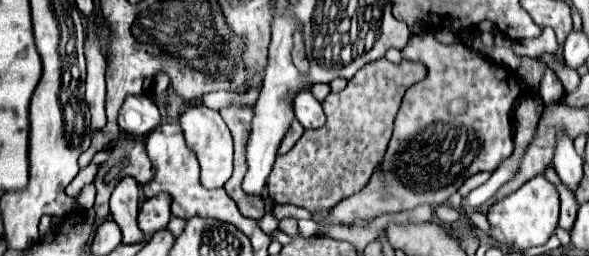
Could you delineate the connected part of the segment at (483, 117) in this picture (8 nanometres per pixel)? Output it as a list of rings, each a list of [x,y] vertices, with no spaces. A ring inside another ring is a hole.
[[[430,32],[412,34],[408,44],[402,48],[402,58],[424,64],[428,68],[428,76],[406,90],[394,122],[394,134],[388,144],[388,152],[378,172],[374,172],[372,180],[368,182],[368,188],[336,204],[336,208],[326,218],[328,224],[352,224],[356,218],[372,220],[386,212],[412,210],[420,204],[430,204],[436,208],[444,204],[452,194],[456,194],[456,190],[470,176],[478,172],[494,172],[500,162],[514,152],[512,112],[516,100],[522,96],[522,84],[514,70],[484,58],[460,42],[452,46],[440,44]]]

